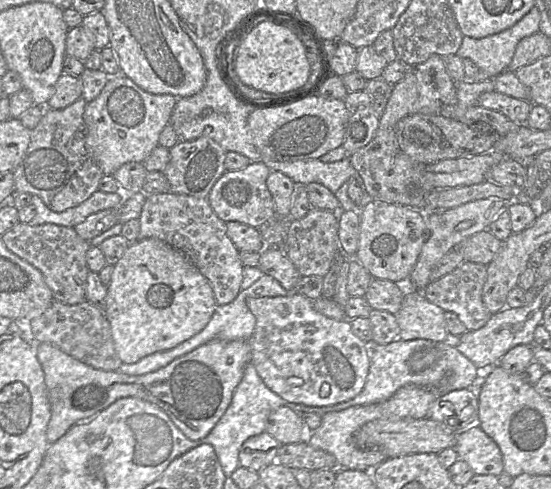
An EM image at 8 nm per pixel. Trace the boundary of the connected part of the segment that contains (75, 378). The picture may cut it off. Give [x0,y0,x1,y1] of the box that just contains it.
[36,340,250,444]

